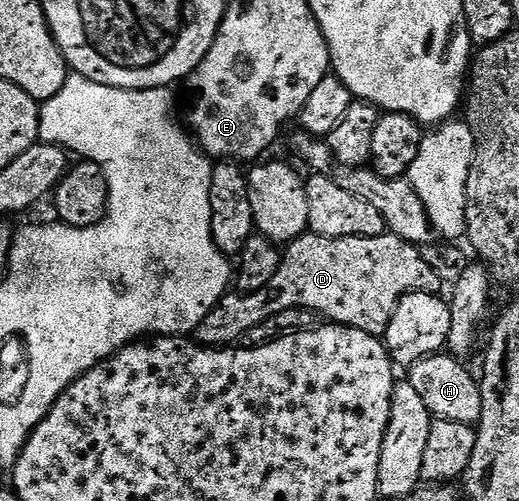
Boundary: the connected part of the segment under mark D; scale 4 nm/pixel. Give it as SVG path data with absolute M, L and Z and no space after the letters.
M305 233L283 248L280 268L270 285L260 291L222 296L218 305L214 305L197 325L194 338L205 347L232 345L246 329L254 329L254 325L266 321L266 317L295 307L305 307L323 318L325 315L328 318L325 320L333 324L382 337L403 295L412 291L435 295L441 287L438 273L426 265L419 246L391 233L374 237L326 237Z

